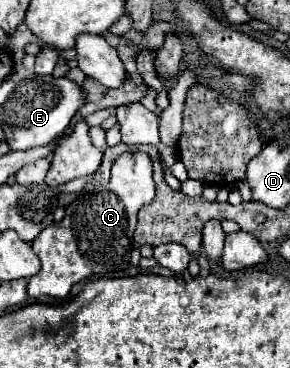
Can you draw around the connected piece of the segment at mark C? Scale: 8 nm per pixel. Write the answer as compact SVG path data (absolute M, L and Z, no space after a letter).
M142 151L124 153L114 161L112 171L114 171L114 177L110 179L108 185L98 185L98 187L94 187L90 191L80 193L76 197L76 201L66 207L66 217L60 223L54 223L54 225L46 227L32 241L32 249L40 257L42 269L40 269L38 275L34 275L28 281L28 295L30 297L40 297L40 295L66 297L70 293L70 289L82 279L88 279L92 275L116 277L116 273L130 267L130 253L132 253L132 237L134 237L134 229L136 229L136 215L144 205L152 203L152 199L156 197L156 189L154 189L154 181L152 181L152 159Z

